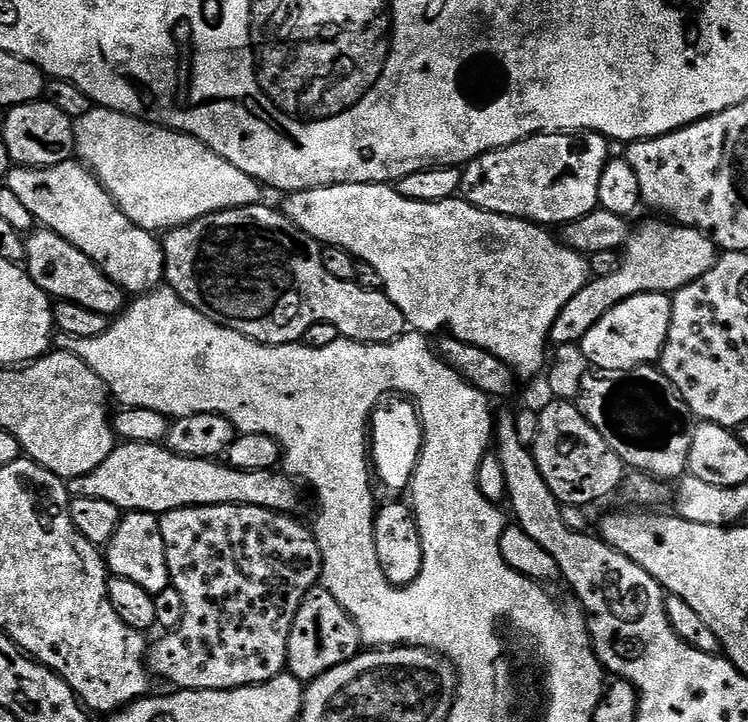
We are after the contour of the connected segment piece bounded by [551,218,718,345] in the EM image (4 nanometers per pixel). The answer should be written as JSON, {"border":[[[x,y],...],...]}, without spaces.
{"border":[[[652,218],[649,224],[644,224],[640,229],[633,231],[628,237],[626,247],[623,249],[620,257],[620,264],[614,270],[614,274],[609,276],[597,276],[589,279],[566,306],[558,314],[558,318],[552,327],[551,339],[557,345],[574,344],[581,340],[589,330],[595,326],[614,306],[618,306],[624,300],[629,300],[631,296],[637,296],[643,292],[663,292],[665,294],[675,294],[679,288],[684,288],[690,282],[702,278],[718,259],[718,249],[713,242],[712,237],[707,236],[705,232],[700,232],[696,228],[685,228],[684,225],[675,222],[665,222],[660,218]]]}

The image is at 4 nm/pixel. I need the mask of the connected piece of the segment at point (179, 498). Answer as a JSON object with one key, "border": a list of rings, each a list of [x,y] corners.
{"border":[[[121,443],[90,474],[67,481],[66,488],[73,497],[102,498],[102,502],[114,502],[125,513],[155,512],[163,514],[179,508],[199,508],[202,504],[249,504],[259,508],[268,508],[271,512],[285,514],[299,513],[300,492],[297,481],[280,470],[271,472],[243,472],[229,468],[216,460],[199,460],[198,458],[182,458],[176,456],[166,446],[159,444]]]}

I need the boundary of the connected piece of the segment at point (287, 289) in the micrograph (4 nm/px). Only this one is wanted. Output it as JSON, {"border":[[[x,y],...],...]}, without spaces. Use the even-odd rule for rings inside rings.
{"border":[[[261,202],[245,208],[231,208],[214,214],[206,214],[194,222],[184,224],[181,228],[165,231],[162,236],[162,247],[164,250],[164,278],[167,287],[173,288],[187,304],[194,306],[194,310],[206,314],[206,318],[210,318],[224,328],[234,330],[246,338],[256,340],[259,344],[294,344],[303,341],[306,330],[310,330],[310,326],[314,326],[318,322],[330,322],[337,328],[343,339],[357,340],[359,344],[390,344],[404,335],[406,331],[404,315],[402,310],[398,310],[398,306],[394,306],[390,297],[385,296],[380,290],[371,292],[360,288],[350,280],[330,278],[330,274],[326,274],[326,266],[322,266],[322,254],[324,253],[322,245],[314,238],[310,238],[310,234],[298,230],[298,226],[294,226],[294,222],[290,222],[283,211],[276,209],[275,212],[274,209],[267,208],[266,204]]]}

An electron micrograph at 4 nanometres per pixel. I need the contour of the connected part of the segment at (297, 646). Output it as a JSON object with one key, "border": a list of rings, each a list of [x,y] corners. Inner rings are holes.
{"border":[[[317,586],[304,595],[290,630],[287,671],[294,678],[301,682],[314,681],[326,674],[326,670],[334,670],[334,666],[342,666],[347,660],[353,660],[361,648],[358,626],[354,626],[350,614],[342,610],[342,602],[338,602],[334,594]]]}

